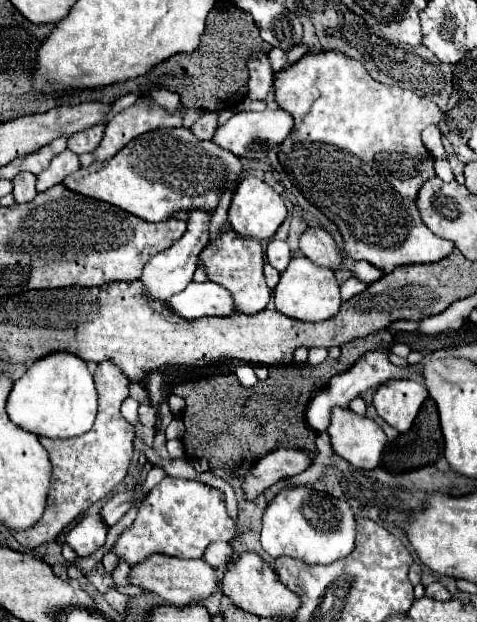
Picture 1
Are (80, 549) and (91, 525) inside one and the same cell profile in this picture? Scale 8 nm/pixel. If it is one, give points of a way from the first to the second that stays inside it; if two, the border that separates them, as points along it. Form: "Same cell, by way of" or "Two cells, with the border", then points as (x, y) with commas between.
Same cell, by way of (86, 550)

